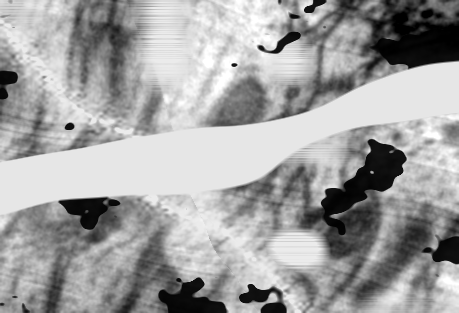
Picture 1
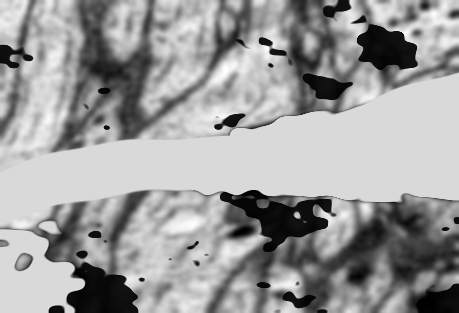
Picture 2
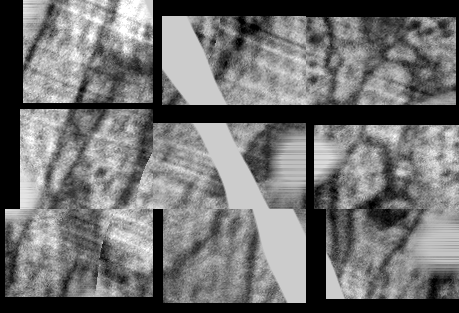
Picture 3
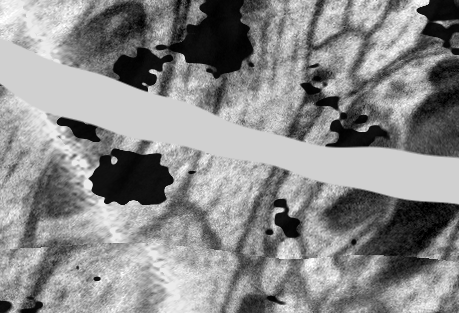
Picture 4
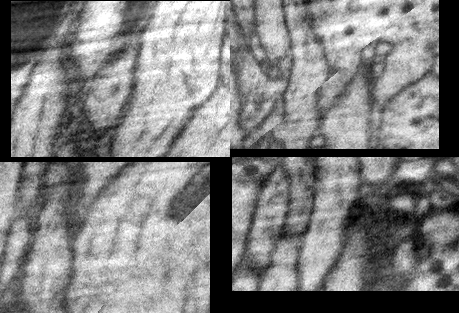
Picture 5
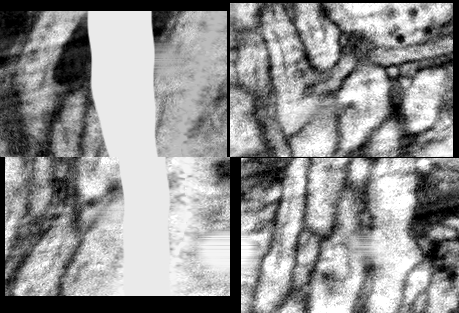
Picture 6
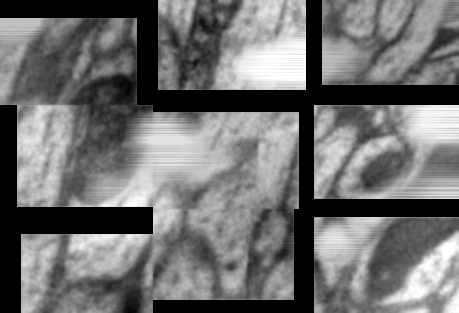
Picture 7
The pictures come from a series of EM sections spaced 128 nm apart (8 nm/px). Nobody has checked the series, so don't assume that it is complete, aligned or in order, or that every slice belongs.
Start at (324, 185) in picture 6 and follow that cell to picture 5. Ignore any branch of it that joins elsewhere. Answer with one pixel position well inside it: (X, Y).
(292, 125)

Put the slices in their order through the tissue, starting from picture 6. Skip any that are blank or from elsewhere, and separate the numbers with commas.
6, 5, 2, 3, 1, 7, 4

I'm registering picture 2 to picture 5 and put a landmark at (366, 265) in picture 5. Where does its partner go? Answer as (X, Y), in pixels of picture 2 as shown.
(367, 309)

